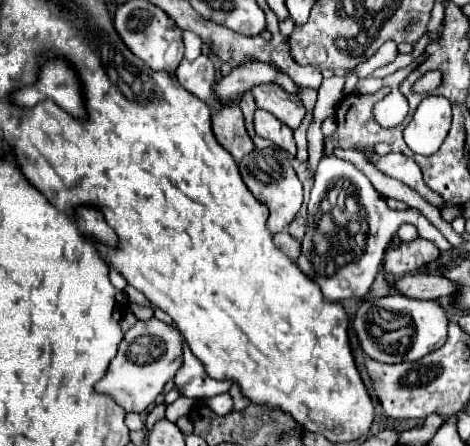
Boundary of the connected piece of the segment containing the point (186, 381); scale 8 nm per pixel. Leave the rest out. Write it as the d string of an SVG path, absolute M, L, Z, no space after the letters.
M186 342L182 346L182 358L184 358L182 368L174 376L174 384L180 388L182 396L188 396L188 398L194 398L194 400L206 400L210 396L228 392L230 386L234 384L232 380L224 380L224 382L212 380L206 374L204 364L190 352Z

